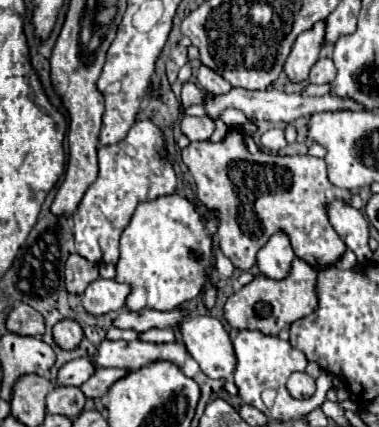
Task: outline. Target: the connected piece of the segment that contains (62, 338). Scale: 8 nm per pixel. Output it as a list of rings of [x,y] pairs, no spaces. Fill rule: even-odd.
[[[64,320],[54,326],[54,342],[64,350],[78,348],[82,338],[84,338],[84,332],[82,332],[80,324],[74,320]]]

